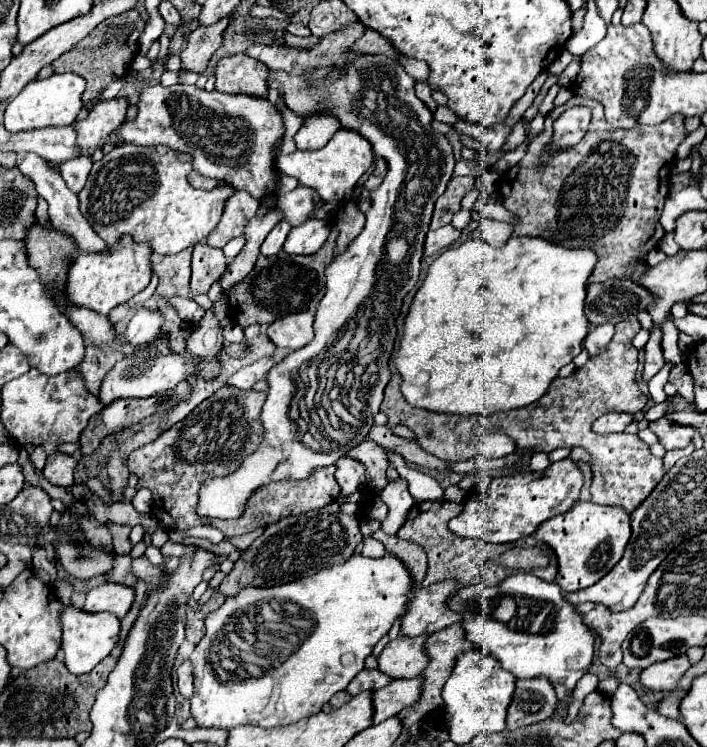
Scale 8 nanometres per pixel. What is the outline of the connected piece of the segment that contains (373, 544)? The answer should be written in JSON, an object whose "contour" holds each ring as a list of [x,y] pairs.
{"contour":[[[373,537],[364,538],[363,548],[361,551],[361,555],[363,555],[363,557],[373,557],[373,559],[379,559],[379,557],[383,557],[385,553],[386,549],[381,542],[377,541]]]}

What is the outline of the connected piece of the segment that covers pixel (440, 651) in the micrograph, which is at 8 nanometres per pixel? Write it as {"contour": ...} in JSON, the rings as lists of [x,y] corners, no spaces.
{"contour":[[[461,623],[451,625],[449,629],[445,629],[445,631],[441,631],[441,633],[435,633],[433,637],[427,637],[423,651],[425,651],[425,655],[429,657],[429,665],[427,665],[427,667],[425,667],[425,671],[421,673],[421,679],[423,679],[421,697],[419,697],[419,701],[417,701],[417,703],[413,703],[411,707],[407,707],[405,711],[401,711],[401,713],[397,715],[403,727],[411,727],[411,725],[413,725],[413,723],[417,723],[421,717],[425,717],[425,713],[435,711],[435,709],[439,709],[439,707],[443,705],[441,689],[443,689],[445,681],[449,679],[451,669],[455,667],[455,659],[457,659],[457,655],[459,655],[459,653],[463,653],[463,651],[469,651],[469,649],[475,649],[475,647],[477,647],[477,645],[469,645],[469,643],[465,641],[465,631],[461,629]]]}

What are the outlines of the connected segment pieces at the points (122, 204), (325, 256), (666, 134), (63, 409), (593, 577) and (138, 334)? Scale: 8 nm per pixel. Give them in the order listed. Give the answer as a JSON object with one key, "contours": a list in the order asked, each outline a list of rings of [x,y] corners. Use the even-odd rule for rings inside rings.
{"contours":[[[[123,143],[107,153],[101,161],[93,163],[85,189],[79,193],[79,211],[89,221],[93,231],[105,239],[109,245],[115,245],[123,235],[131,235],[135,243],[147,243],[153,253],[173,255],[179,253],[199,241],[203,241],[221,219],[225,201],[233,187],[221,185],[213,191],[193,189],[187,183],[187,173],[191,171],[189,157],[181,153],[169,153],[165,147],[137,147],[131,143]]],[[[331,227],[331,235],[325,241],[325,245],[319,249],[319,253],[313,255],[289,255],[285,251],[277,253],[277,257],[259,257],[255,271],[247,277],[247,281],[241,281],[233,293],[227,295],[229,309],[233,319],[241,327],[249,327],[251,323],[259,323],[267,327],[269,323],[287,317],[291,313],[299,311],[315,311],[323,293],[325,293],[325,267],[335,257],[335,241],[337,241],[337,229]]],[[[571,97],[565,105],[555,107],[545,117],[545,129],[539,137],[531,141],[527,147],[527,155],[509,171],[505,171],[499,179],[499,195],[503,205],[519,217],[519,225],[515,225],[513,235],[521,237],[541,237],[555,245],[567,247],[567,249],[593,249],[597,253],[597,263],[593,267],[593,273],[589,277],[589,283],[607,283],[607,281],[621,281],[631,277],[631,269],[639,263],[647,261],[647,253],[655,249],[663,235],[659,227],[659,217],[663,211],[663,203],[669,195],[669,171],[675,163],[675,149],[679,143],[687,137],[683,117],[671,117],[669,121],[663,121],[655,127],[637,127],[637,129],[615,129],[609,125],[603,117],[601,105],[593,99],[583,97]],[[585,105],[591,109],[591,123],[587,129],[587,135],[577,143],[583,145],[587,151],[583,159],[577,157],[577,145],[557,153],[551,157],[551,161],[539,171],[537,161],[543,153],[543,149],[549,145],[553,135],[553,121],[571,107]]],[[[37,369],[3,385],[3,411],[1,421],[9,435],[29,451],[35,469],[43,469],[45,459],[57,451],[61,443],[77,443],[81,431],[89,423],[93,413],[99,413],[103,405],[93,397],[85,385],[79,371],[67,371],[65,375],[43,375]]],[[[577,501],[577,505],[569,509],[569,513],[553,517],[553,521],[545,521],[545,525],[541,525],[541,529],[533,533],[533,537],[555,551],[555,583],[563,589],[563,593],[573,593],[595,585],[617,565],[631,537],[631,525],[629,515],[623,509],[605,509],[593,501]]],[[[139,311],[133,315],[133,319],[127,325],[127,333],[125,333],[125,341],[129,341],[131,345],[143,345],[147,341],[151,341],[159,329],[163,325],[163,317],[159,311]]]]}

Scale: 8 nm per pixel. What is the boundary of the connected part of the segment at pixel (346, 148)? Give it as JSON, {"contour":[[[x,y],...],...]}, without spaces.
{"contour":[[[347,129],[337,131],[331,137],[331,141],[317,151],[295,151],[291,155],[277,157],[279,171],[283,171],[289,177],[295,177],[301,185],[315,189],[319,197],[327,203],[345,201],[353,193],[363,173],[371,169],[371,165],[373,165],[373,151],[369,141],[365,141],[365,137],[361,137],[359,133],[353,133]]]}

